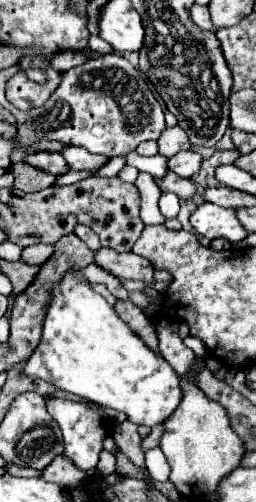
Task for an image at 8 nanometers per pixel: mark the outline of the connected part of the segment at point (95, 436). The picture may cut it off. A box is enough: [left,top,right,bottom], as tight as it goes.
[46,399,110,471]

